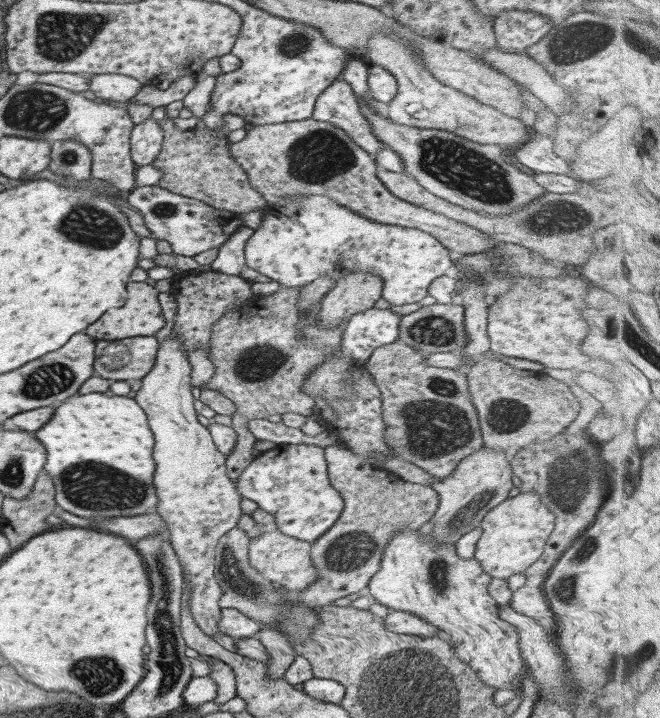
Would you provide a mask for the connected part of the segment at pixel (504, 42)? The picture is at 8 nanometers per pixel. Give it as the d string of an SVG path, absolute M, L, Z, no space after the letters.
M524 10L502 12L494 22L498 50L505 53L524 54L526 48L540 42L554 26L554 20Z

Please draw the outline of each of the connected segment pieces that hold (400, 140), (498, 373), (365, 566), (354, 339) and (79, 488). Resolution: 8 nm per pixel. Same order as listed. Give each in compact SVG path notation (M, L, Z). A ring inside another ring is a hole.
M357 97L356 100L366 119L372 124L374 135L399 154L404 172L434 196L474 212L502 216L534 202L547 192L534 181L534 176L506 162L503 148L498 145L478 144L446 130L400 125L388 119L386 114L382 116L380 112L374 112L368 106L366 98Z
M483 359L482 362L474 362L465 371L469 392L472 395L472 403L476 407L479 418L483 444L486 448L510 455L512 459L515 454L523 451L528 444L546 442L548 439L555 438L578 416L580 406L578 406L576 396L570 392L570 386L566 386L560 380L550 378L546 373L540 374L540 371L520 370L508 366L508 363Z
M343 445L327 446L325 460L330 483L342 495L344 508L340 518L330 526L330 530L312 543L310 561L318 569L318 580L314 584L310 584L302 593L286 591L284 586L274 583L275 590L285 594L286 600L290 603L296 605L304 603L308 607L324 607L350 594L366 593L370 579L380 569L382 553L386 550L386 545L392 539L392 535L404 527L419 530L422 524L431 520L439 505L439 494L431 485L408 482L384 468L378 469L348 451Z
M370 307L347 320L342 350L358 364L365 364L376 348L393 344L399 338L403 316L389 309Z
M98 392L70 398L54 407L48 424L34 431L48 452L44 470L56 484L58 507L90 519L154 512L158 504L152 478L154 435L142 407L128 396L106 396ZM90 466L98 466L98 470Z

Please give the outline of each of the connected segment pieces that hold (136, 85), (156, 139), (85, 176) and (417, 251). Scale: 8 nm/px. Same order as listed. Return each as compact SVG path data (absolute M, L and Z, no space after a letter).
M92 75L89 89L104 100L128 102L144 85L128 75Z
M148 118L134 125L129 138L131 157L136 167L154 162L162 150L164 129L158 121Z
M60 139L51 144L51 161L49 169L58 176L70 176L74 180L91 180L92 153L90 149L78 141Z
M312 194L308 196L292 196L292 202L287 206L268 206L262 224L258 226L252 236L246 241L245 263L268 276L272 281L280 283L282 287L298 287L310 284L318 277L332 278L334 282L340 277L366 271L372 275L382 277L382 297L390 302L391 306L404 306L413 302L421 302L428 296L428 286L436 278L452 273L452 253L440 241L427 232L417 228L402 228L392 224L378 224L372 222L346 206L340 206L336 200L328 196Z

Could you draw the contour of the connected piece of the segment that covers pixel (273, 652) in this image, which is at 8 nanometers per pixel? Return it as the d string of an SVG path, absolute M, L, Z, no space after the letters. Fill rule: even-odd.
M264 624L257 635L257 639L266 647L270 658L266 660L268 675L272 679L280 679L284 671L294 662L297 651L286 637L280 632L278 624Z

